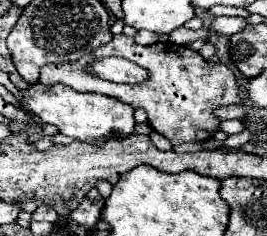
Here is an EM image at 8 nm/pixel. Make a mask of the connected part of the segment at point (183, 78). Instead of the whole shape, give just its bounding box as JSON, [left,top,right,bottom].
[39,34,239,144]

